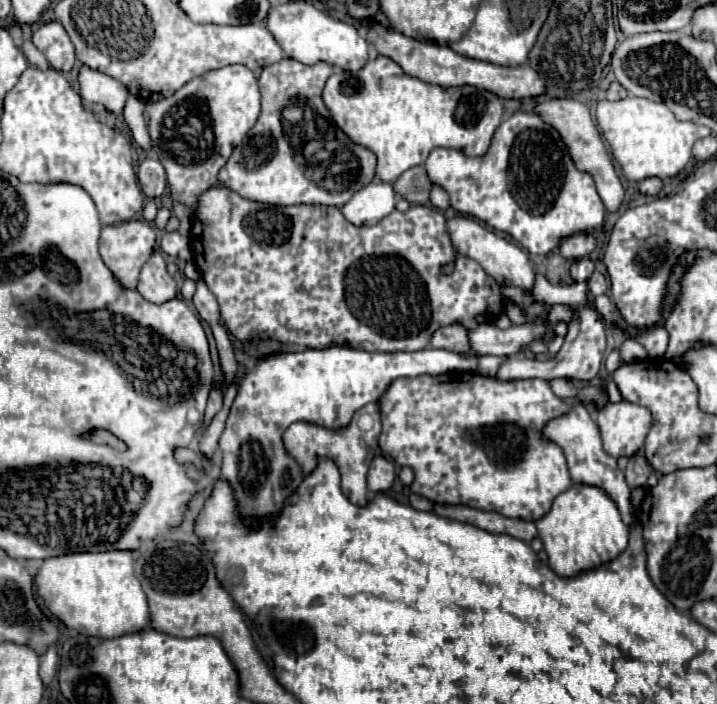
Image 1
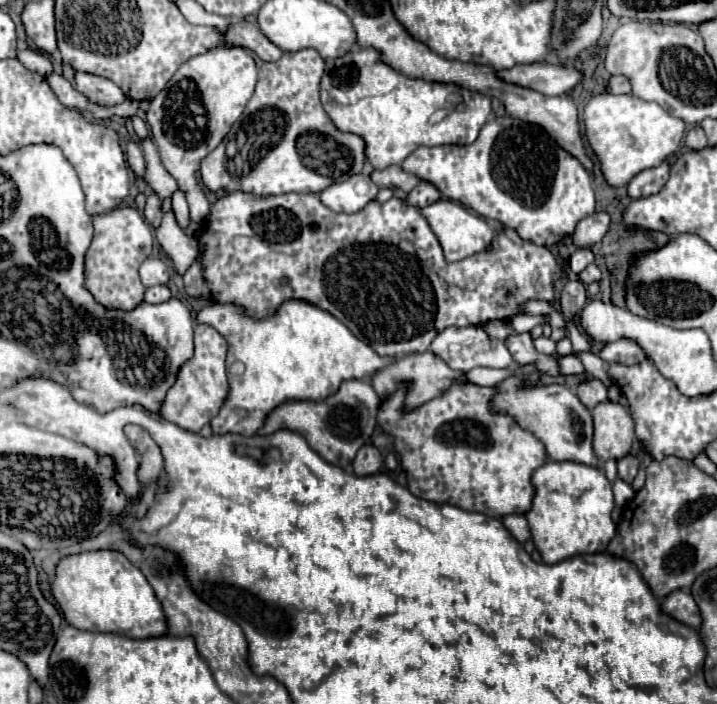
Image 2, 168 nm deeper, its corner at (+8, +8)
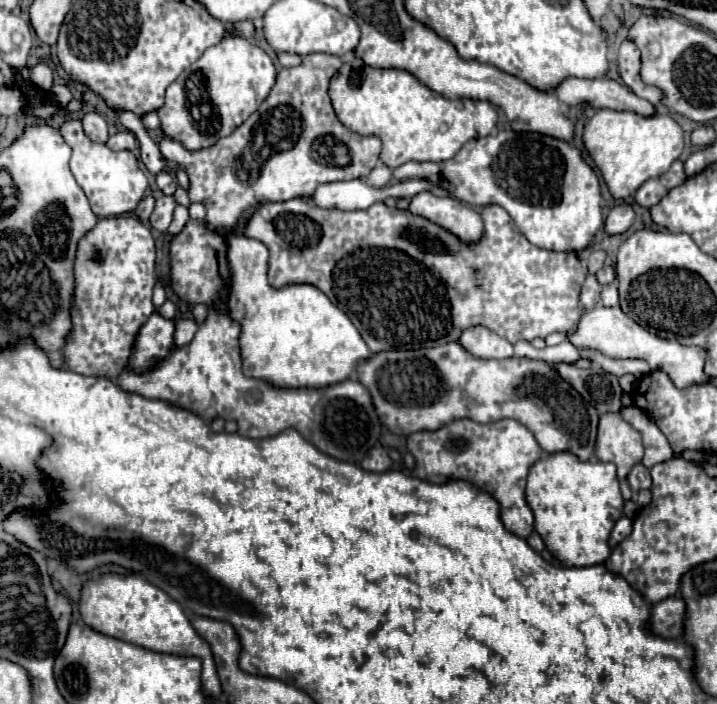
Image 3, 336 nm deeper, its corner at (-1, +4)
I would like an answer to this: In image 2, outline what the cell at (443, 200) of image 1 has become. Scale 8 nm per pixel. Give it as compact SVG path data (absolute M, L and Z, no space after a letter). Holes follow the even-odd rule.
M421 180L419 186L415 186L415 190L411 190L407 194L405 200L407 200L407 204L413 204L417 208L423 208L423 206L429 206L429 204L441 200L441 194L439 194L439 190L431 182Z

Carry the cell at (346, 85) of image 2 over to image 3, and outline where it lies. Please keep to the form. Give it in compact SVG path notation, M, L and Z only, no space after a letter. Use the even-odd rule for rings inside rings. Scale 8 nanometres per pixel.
M354 58L350 62L344 62L338 74L330 82L330 98L336 110L336 116L340 122L358 132L358 134L374 134L382 140L382 154L380 160L388 168L398 168L404 162L440 162L452 158L468 140L474 138L484 138L488 136L498 120L496 108L490 102L484 100L472 100L472 98L444 98L424 86L414 74L406 70L382 70L382 68L372 68L366 66L360 58Z

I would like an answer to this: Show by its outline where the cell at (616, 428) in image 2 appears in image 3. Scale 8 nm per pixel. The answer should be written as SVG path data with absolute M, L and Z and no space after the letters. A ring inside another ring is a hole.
M602 414L594 456L600 462L614 462L618 466L618 478L624 480L644 456L642 436L620 414Z

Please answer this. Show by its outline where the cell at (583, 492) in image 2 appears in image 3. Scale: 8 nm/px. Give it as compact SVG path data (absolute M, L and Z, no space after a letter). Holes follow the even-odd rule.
M568 452L546 454L528 472L526 502L534 514L536 532L564 566L594 566L606 562L610 556L608 536L624 508L616 466L612 462L580 460Z

